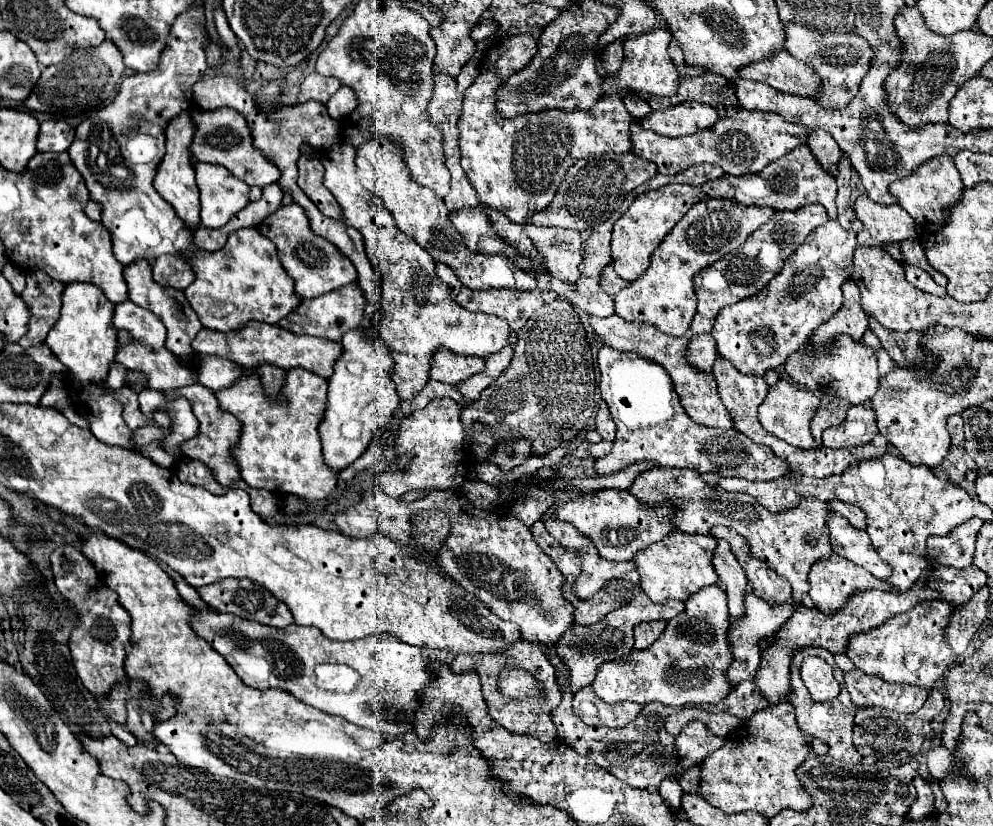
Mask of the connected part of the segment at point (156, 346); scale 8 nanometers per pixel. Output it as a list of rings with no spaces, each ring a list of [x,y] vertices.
[[[132,301],[120,303],[120,305],[114,307],[114,329],[116,331],[126,331],[132,337],[124,345],[118,343],[116,361],[122,363],[126,369],[134,369],[134,371],[146,373],[150,389],[166,391],[166,389],[176,389],[176,387],[186,387],[186,385],[196,383],[198,375],[164,347],[166,327],[164,327],[162,321],[158,321],[158,317],[154,313],[138,307],[138,305],[134,305]]]

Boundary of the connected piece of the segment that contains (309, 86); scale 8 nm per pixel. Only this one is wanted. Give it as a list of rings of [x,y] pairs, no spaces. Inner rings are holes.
[[[312,73],[308,75],[304,81],[302,81],[302,89],[300,89],[300,95],[298,95],[298,101],[304,103],[304,101],[320,101],[320,103],[326,103],[340,87],[340,81],[334,79],[334,77],[324,77],[324,75],[318,75],[318,73]]]

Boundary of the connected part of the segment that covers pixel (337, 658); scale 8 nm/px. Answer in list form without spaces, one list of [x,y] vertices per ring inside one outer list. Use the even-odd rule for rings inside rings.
[[[200,611],[192,627],[220,655],[224,655],[224,659],[248,687],[280,687],[320,711],[340,715],[360,727],[370,727],[374,731],[378,729],[390,735],[412,731],[412,719],[418,707],[416,699],[428,683],[428,673],[420,649],[402,643],[396,635],[382,633],[358,641],[332,641],[326,639],[326,635],[322,635],[322,631],[316,627],[300,627],[292,623],[284,629],[276,629],[214,611]],[[316,663],[344,663],[360,673],[360,689],[356,689],[356,695],[324,693],[314,687]]]

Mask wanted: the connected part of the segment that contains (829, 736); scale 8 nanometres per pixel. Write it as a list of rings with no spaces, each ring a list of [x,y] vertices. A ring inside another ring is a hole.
[[[806,647],[802,649],[794,659],[792,659],[792,667],[790,667],[790,681],[792,681],[792,687],[794,687],[794,695],[790,695],[790,703],[794,705],[796,709],[796,723],[798,723],[798,729],[804,731],[806,735],[810,737],[818,737],[822,739],[826,745],[828,745],[828,755],[832,759],[836,759],[838,763],[846,763],[846,765],[856,765],[862,761],[862,755],[858,755],[856,747],[852,745],[852,719],[854,719],[854,713],[856,713],[856,707],[854,703],[850,701],[850,693],[846,691],[844,687],[844,673],[838,669],[838,665],[834,663],[834,657],[830,655],[830,651],[822,651],[822,649],[814,649],[814,647]],[[808,657],[822,657],[826,663],[832,665],[834,669],[834,677],[836,681],[840,683],[840,695],[832,701],[824,701],[824,703],[818,703],[814,699],[810,699],[810,693],[806,691],[806,685],[802,683],[802,677],[800,677],[800,667],[802,667],[802,661],[808,659]]]

